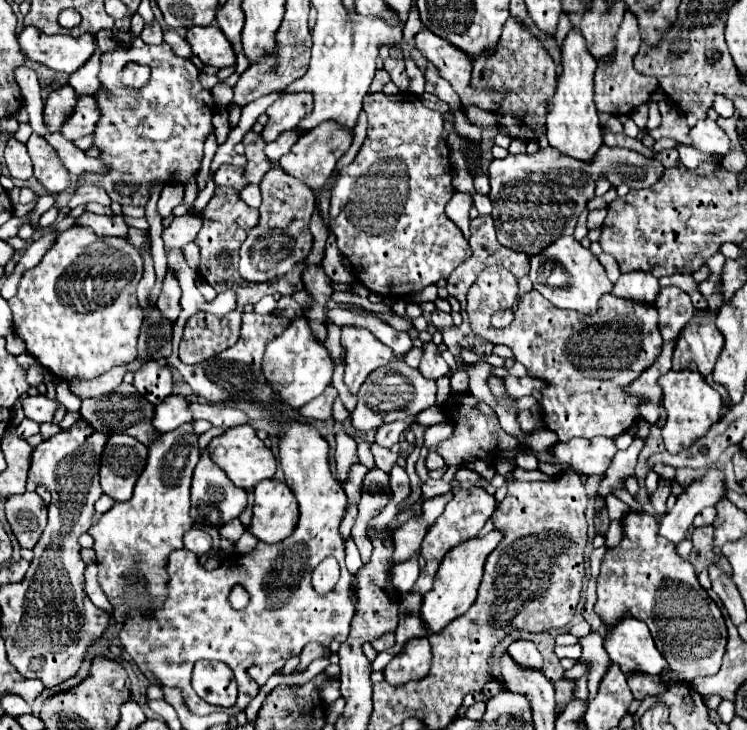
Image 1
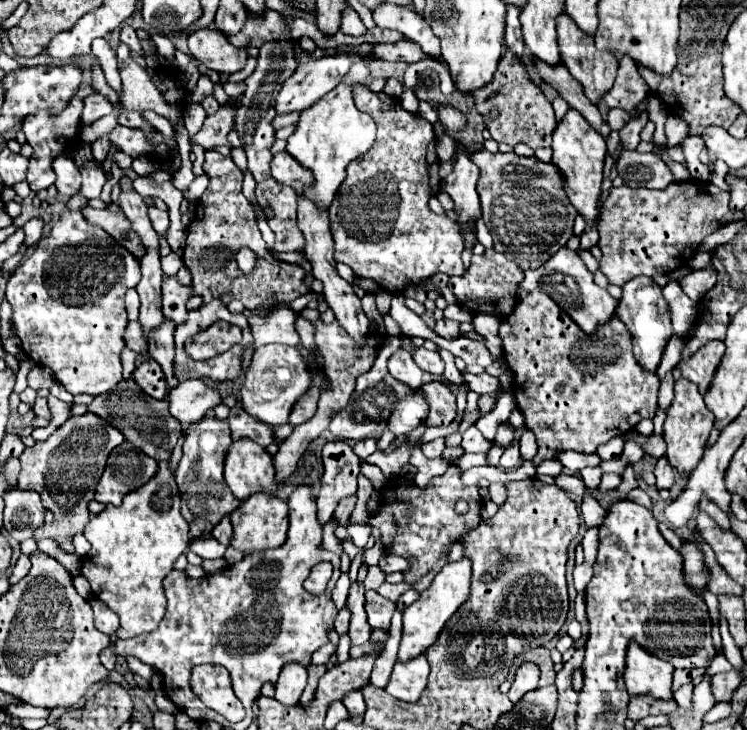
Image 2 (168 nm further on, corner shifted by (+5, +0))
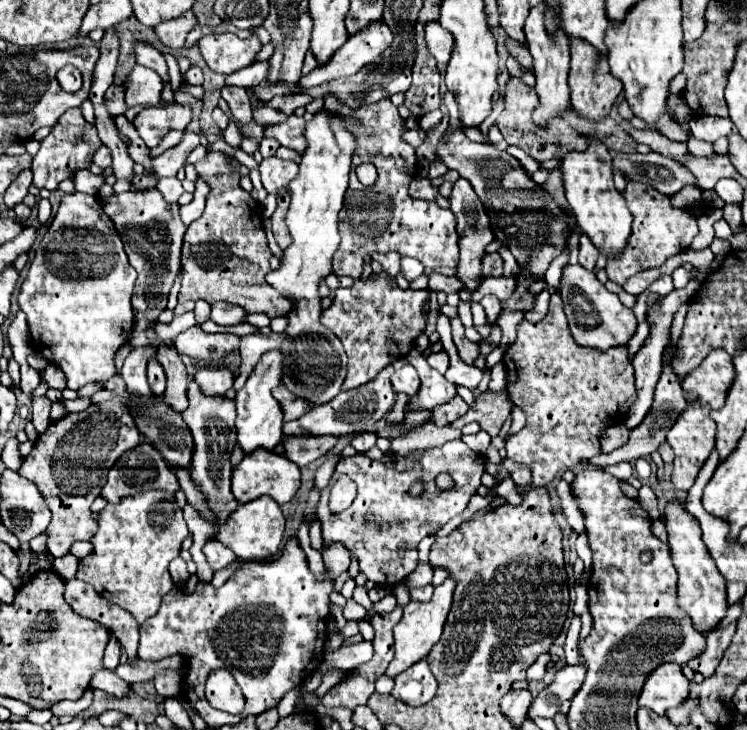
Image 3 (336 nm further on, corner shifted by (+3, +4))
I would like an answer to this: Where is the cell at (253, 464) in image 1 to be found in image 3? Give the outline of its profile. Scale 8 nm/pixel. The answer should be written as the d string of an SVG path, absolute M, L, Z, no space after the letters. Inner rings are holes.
M261 449L261 453L253 453L253 457L243 457L239 467L233 471L231 491L239 503L249 503L257 497L269 495L273 501L283 505L295 497L301 485L299 479L301 479L301 473L295 463L291 463L287 457L279 453L265 453L265 449Z

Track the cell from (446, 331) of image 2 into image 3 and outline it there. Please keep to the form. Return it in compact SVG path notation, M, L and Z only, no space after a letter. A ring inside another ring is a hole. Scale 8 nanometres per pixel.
M459 317L451 319L451 327L453 327L453 341L455 341L457 349L459 349L459 357L461 357L467 365L473 365L473 361L479 357L479 345L471 343L471 341L465 337L465 333L463 333L465 327L463 327L463 323L461 323Z

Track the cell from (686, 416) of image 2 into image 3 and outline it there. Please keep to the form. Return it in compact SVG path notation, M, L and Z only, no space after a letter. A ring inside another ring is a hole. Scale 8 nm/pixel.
M689 403L689 409L685 409L685 413L681 413L677 423L667 433L667 443L675 451L671 481L673 481L675 489L679 489L679 491L689 491L691 489L691 485L695 483L701 467L705 465L707 457L711 455L711 451L715 447L715 425L713 425L713 419L709 417L710 412L709 406L705 406L705 411L703 411L701 405Z

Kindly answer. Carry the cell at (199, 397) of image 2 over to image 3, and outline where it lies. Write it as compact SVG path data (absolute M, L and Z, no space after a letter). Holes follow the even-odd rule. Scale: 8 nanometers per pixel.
M217 367L217 369L199 369L193 377L197 385L209 395L225 395L233 387L233 371L227 367Z

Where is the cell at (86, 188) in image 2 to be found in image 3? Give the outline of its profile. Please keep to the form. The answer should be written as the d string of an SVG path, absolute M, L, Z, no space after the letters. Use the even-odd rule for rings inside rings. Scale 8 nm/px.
M105 145L97 149L97 153L95 153L95 157L93 157L93 163L97 163L97 165L103 167L103 169L111 167L111 153L109 153L109 149L107 149Z

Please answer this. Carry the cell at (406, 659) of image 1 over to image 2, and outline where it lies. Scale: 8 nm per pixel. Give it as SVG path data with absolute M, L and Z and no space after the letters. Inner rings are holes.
M421 653L411 661L395 663L385 691L395 699L415 703L419 701L421 691L427 687L427 675L429 675L429 663L427 657Z

